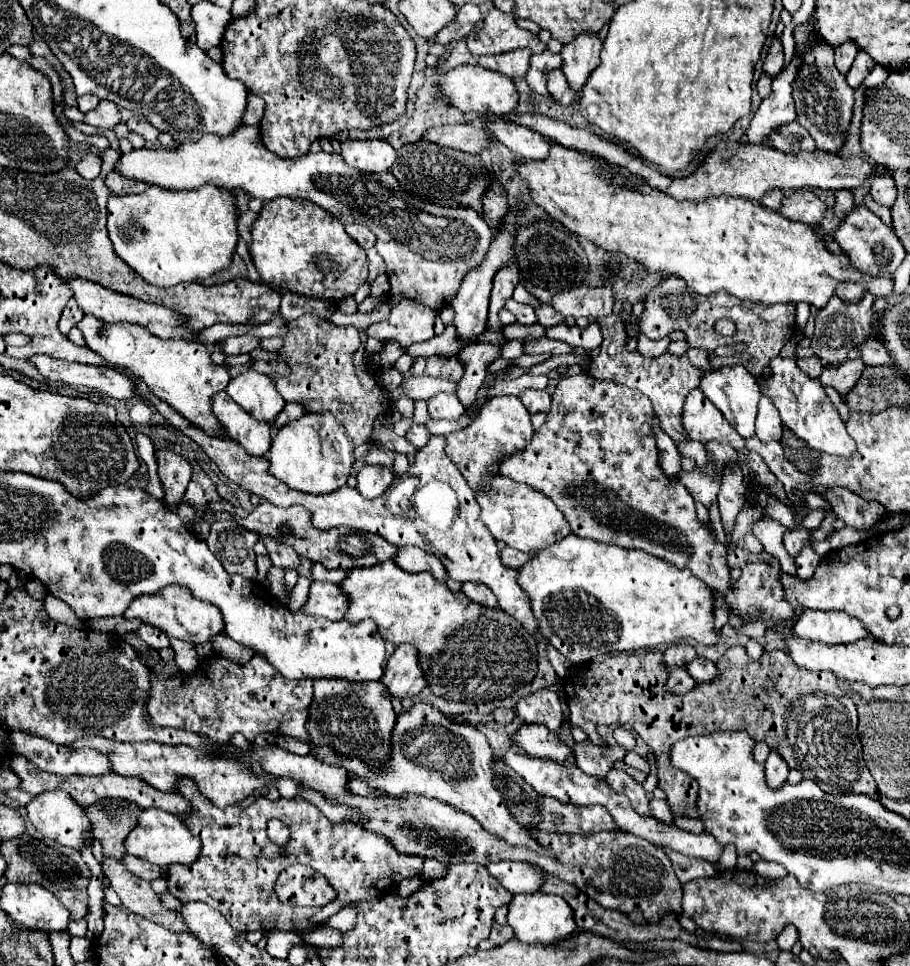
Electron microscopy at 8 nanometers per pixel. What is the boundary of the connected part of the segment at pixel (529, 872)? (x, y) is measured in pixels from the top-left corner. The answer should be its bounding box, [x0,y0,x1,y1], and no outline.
[486,861,544,893]

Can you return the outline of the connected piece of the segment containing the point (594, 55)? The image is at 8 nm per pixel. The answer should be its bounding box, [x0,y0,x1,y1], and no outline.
[562,33,602,91]

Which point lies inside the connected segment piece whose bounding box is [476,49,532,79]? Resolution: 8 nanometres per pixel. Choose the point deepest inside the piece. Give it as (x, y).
(514, 64)

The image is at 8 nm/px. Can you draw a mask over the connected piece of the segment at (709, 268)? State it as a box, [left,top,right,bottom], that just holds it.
[512,141,894,309]

